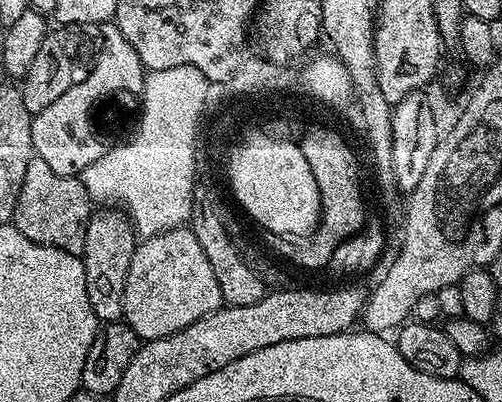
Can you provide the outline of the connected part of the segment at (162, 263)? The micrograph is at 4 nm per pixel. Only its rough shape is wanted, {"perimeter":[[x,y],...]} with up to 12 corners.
{"perimeter":[[195,233],[138,242],[123,321],[148,341],[222,305]]}

